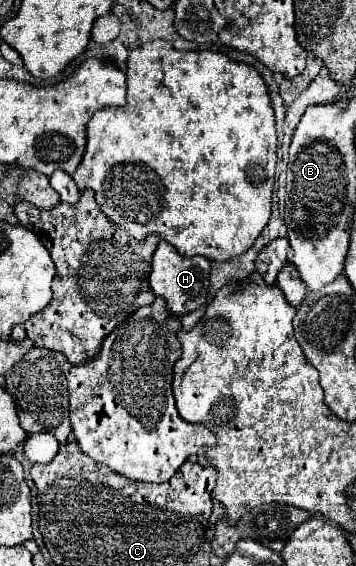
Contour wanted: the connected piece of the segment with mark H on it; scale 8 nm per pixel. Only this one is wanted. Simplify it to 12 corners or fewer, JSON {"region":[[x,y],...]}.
{"region":[[161,241],[149,285],[181,315],[209,299],[207,257]]}

